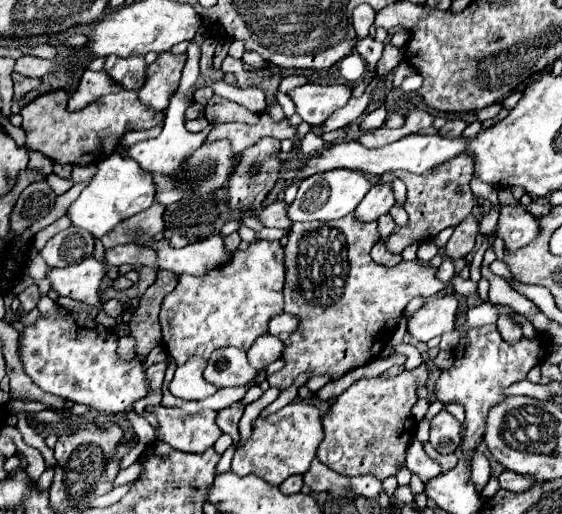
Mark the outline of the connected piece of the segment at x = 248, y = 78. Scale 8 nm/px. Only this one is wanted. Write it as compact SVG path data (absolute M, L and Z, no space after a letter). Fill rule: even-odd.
M227 56L223 60L221 70L223 72L233 72L237 76L237 86L239 88L261 88L265 92L265 100L268 105L277 100L277 92L279 92L279 84L281 84L283 76L271 74L269 68L247 70L241 60L235 60L235 58Z

